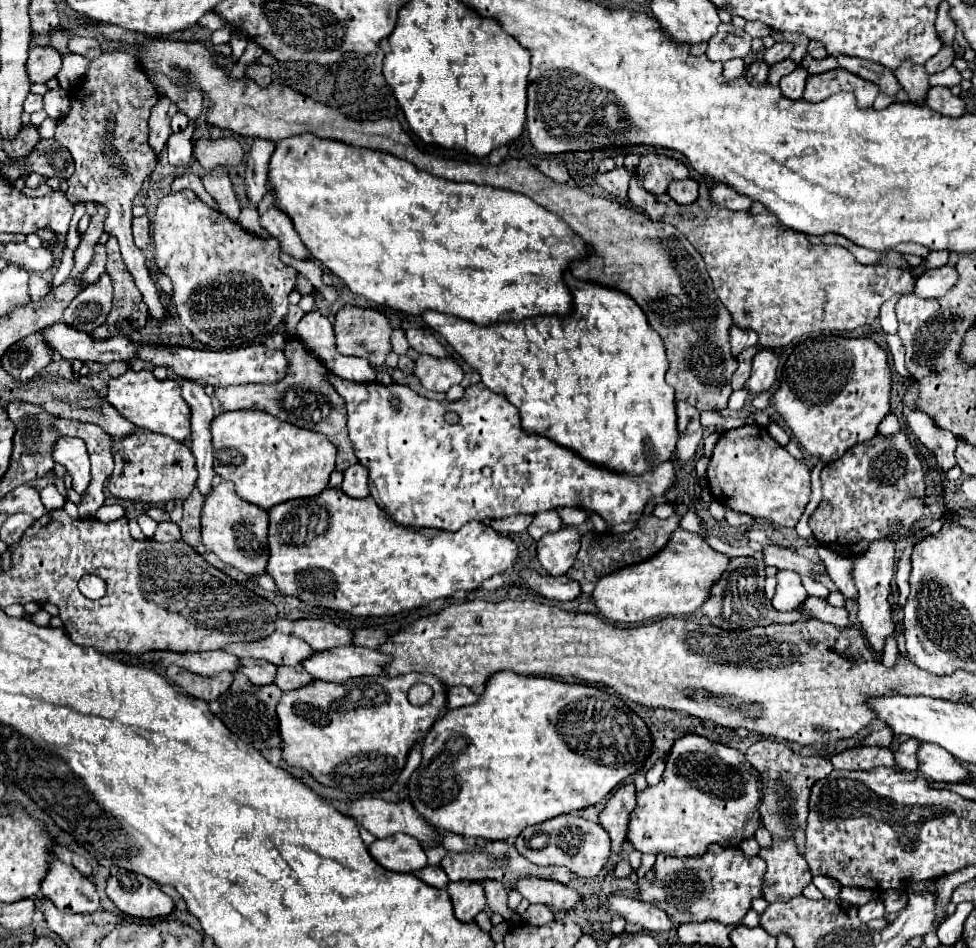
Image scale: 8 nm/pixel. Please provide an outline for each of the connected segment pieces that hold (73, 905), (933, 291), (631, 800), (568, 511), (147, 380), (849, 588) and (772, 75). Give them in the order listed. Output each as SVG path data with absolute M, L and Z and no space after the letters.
M53 857L49 863L49 873L43 881L43 895L63 913L93 913L99 909L99 895L95 885L87 877L83 877L73 865L65 865L57 857Z
M937 267L937 269L927 269L915 285L915 295L917 297L925 297L925 299L933 299L933 297L941 297L945 295L955 283L957 283L959 275L955 267Z
M623 785L613 793L613 797L607 801L605 809L599 815L599 823L611 835L611 851L617 855L621 855L623 843L627 841L627 825L633 809L635 809L635 787Z
M563 507L563 509L557 509L563 525L583 525L587 521L587 513L583 509L577 509L577 507Z
M127 369L121 377L115 377L107 383L107 401L131 423L141 429L167 435L177 441L185 441L189 437L189 405L181 397L181 387L175 379L159 381L147 369L131 371Z
M819 547L817 555L823 561L831 581L841 589L845 599L855 599L857 597L857 589L855 589L855 583L853 583L853 577L851 577L853 559L841 557L841 555L837 555L835 551L831 551L827 547Z
M783 59L783 61L775 63L775 65L771 65L767 81L769 81L769 83L773 83L773 85L777 85L777 83L781 81L781 77L789 75L791 71L795 71L795 67L797 67L797 65L795 65L795 61L793 61L793 59Z

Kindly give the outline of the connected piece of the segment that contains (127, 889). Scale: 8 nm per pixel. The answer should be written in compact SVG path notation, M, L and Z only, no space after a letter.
M125 869L109 877L107 895L125 915L139 919L167 917L175 909L175 901L165 895L155 881Z

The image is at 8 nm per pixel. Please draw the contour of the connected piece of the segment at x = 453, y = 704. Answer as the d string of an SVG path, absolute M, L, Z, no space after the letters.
M449 687L447 689L447 707L449 709L473 705L473 703L477 703L477 699L479 697L469 687Z

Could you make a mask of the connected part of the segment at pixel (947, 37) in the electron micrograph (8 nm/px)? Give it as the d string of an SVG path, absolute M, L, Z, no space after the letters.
M941 1L939 3L939 11L937 11L937 33L939 33L941 41L945 45L953 45L955 31L957 31L957 25L949 17L949 3L947 1Z

